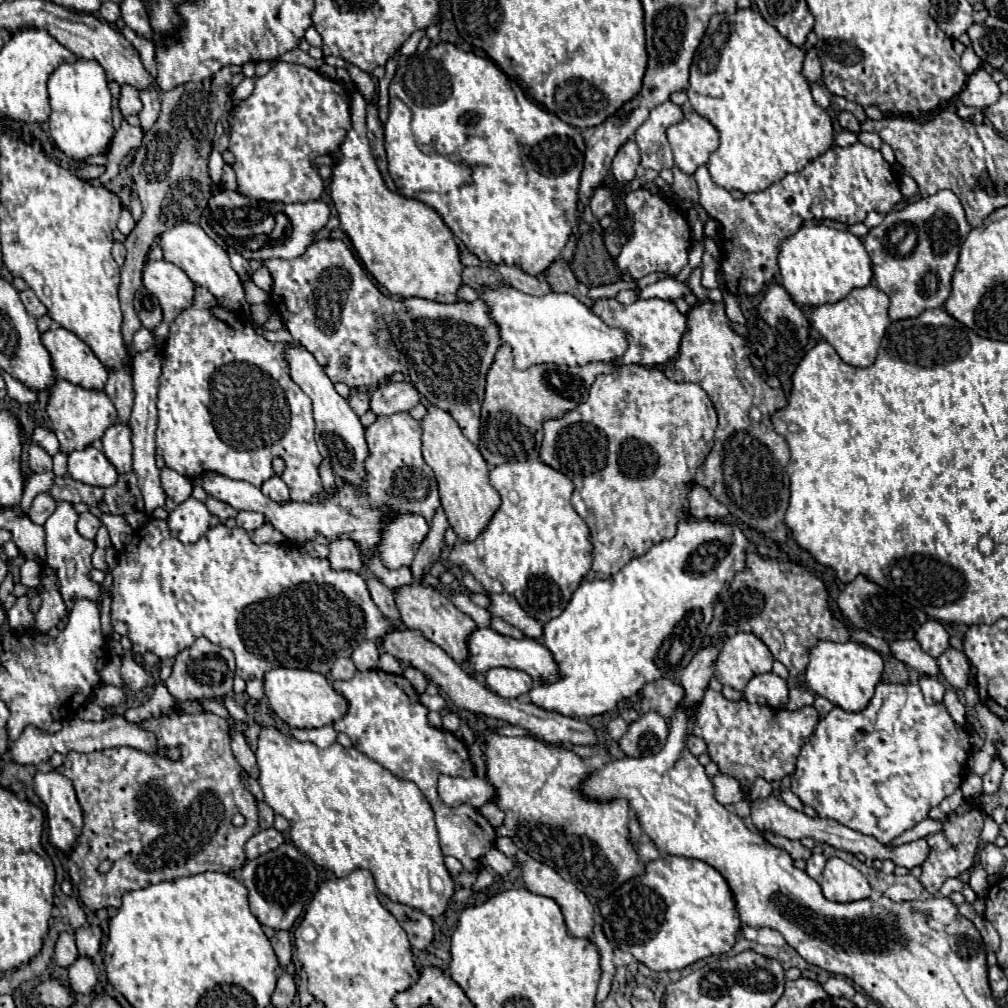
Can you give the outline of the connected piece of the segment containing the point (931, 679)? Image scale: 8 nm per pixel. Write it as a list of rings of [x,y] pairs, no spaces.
[[[920,676],[920,688],[922,688],[922,694],[924,694],[924,700],[926,702],[942,702],[942,696],[944,696],[944,682],[936,676]]]

